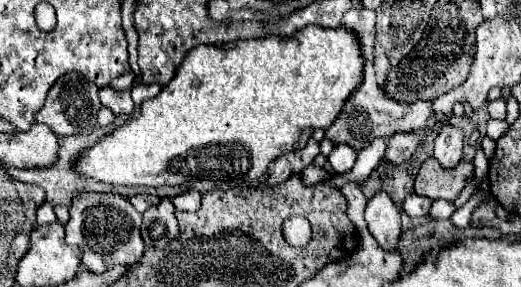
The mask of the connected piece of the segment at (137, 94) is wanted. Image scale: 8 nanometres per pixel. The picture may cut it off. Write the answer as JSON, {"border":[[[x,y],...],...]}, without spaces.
{"border":[[[139,84],[139,86],[135,86],[131,90],[131,98],[133,98],[135,108],[139,108],[141,102],[145,102],[145,100],[155,98],[159,92],[161,92],[161,86],[159,84]]]}

